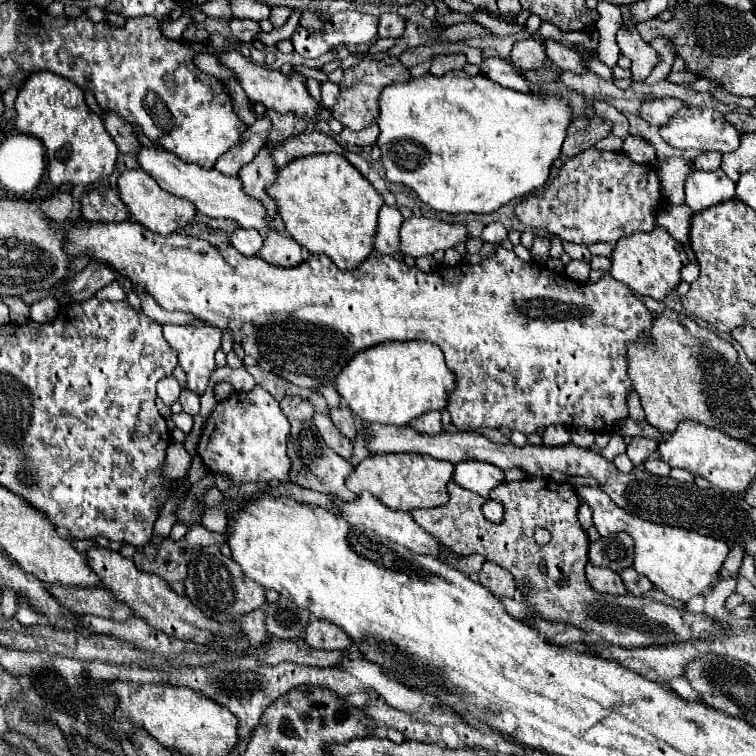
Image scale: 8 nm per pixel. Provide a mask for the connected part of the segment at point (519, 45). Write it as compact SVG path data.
M534 38L516 42L514 48L512 48L512 52L510 52L510 64L516 70L520 70L520 72L542 68L544 60L546 60L544 46L538 40L534 40Z

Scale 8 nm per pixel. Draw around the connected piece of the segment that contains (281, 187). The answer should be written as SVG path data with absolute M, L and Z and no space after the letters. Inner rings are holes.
M316 154L294 160L270 186L288 234L312 254L326 254L340 270L354 270L374 250L378 212L384 198L340 154Z

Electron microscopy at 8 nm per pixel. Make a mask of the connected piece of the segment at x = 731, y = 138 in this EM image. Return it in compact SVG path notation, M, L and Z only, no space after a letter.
M684 108L684 112L680 112L680 116L672 118L672 124L660 128L660 136L674 148L696 148L700 152L734 152L740 146L740 132L736 132L736 128L732 128L732 124L728 124L724 120L724 116L716 110L710 108Z

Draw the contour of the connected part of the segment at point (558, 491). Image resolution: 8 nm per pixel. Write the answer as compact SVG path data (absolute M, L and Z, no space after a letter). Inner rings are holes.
M551 477L528 478L510 484L504 482L502 488L496 488L496 492L490 496L506 510L506 520L498 524L484 518L482 496L466 492L454 482L448 484L448 492L448 504L430 510L414 510L412 518L458 556L468 556L474 552L482 554L488 562L510 570L516 580L528 580L528 584L536 588L536 596L532 596L528 602L542 618L576 626L602 642L622 648L668 646L690 640L720 638L726 634L726 628L708 614L678 610L644 596L596 594L584 576L590 540L578 522L580 498L572 485L556 482ZM534 528L546 528L552 534L550 542L538 546L534 542ZM542 560L546 562L546 572L540 570Z

